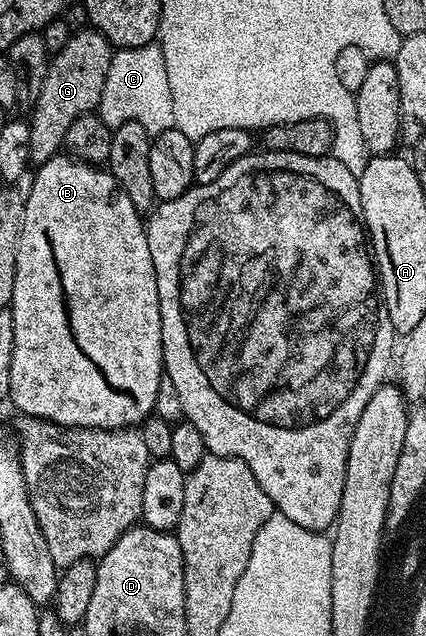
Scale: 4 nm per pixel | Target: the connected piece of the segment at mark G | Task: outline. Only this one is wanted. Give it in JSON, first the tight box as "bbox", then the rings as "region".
{"bbox":[27,29,114,164],"region":[[[84,29],[73,34],[67,45],[63,45],[61,52],[50,58],[47,77],[43,77],[43,89],[31,109],[30,115],[33,116],[28,116],[27,119],[31,129],[31,153],[34,164],[45,163],[52,155],[58,154],[64,148],[67,129],[71,129],[71,125],[75,125],[79,117],[96,112],[100,108],[103,85],[107,81],[107,69],[113,60],[114,50],[113,44],[107,41],[107,37],[92,29]]]}

